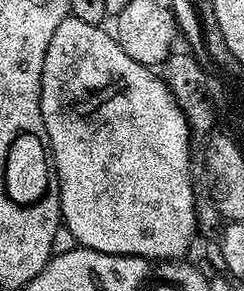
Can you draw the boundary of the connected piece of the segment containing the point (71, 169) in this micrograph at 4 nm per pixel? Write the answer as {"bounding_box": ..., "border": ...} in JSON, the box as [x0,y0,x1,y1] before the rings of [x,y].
{"bounding_box":[40,17,196,260],"border":[[[67,17],[54,28],[40,77],[40,107],[46,141],[60,181],[60,216],[85,250],[125,254],[149,260],[185,257],[196,230],[192,203],[192,162],[188,159],[190,127],[163,77],[130,60],[104,28]]]}

